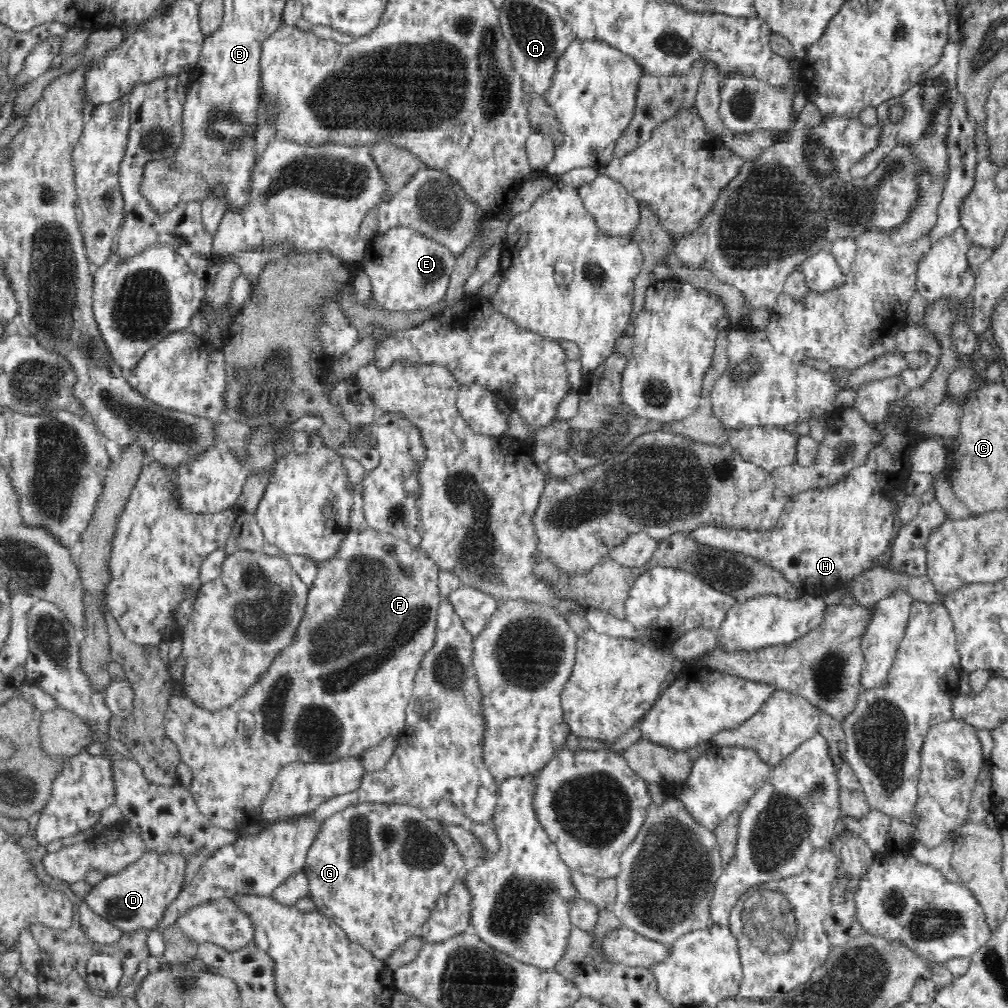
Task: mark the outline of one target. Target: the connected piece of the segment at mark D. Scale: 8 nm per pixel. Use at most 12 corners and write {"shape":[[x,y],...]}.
{"shape":[[147,851],[83,902],[123,933],[154,930],[187,861]]}

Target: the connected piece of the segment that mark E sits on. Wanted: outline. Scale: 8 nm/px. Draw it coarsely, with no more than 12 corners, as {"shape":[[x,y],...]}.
{"shape":[[410,227],[366,241],[370,305],[424,312],[456,255]]}

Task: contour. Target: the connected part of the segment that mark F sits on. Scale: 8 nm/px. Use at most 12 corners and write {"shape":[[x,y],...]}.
{"shape":[[348,531],[294,644],[228,708],[172,695],[214,827],[279,770],[402,732],[439,567]]}

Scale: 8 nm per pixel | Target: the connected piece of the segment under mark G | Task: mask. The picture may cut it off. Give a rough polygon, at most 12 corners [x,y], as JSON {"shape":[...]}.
{"shape":[[358,803],[320,823],[318,910],[384,958],[464,863],[439,820]]}

